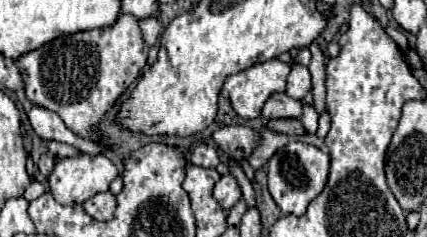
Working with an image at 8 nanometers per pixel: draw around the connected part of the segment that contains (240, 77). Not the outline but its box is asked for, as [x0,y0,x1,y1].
[223,60,289,118]

